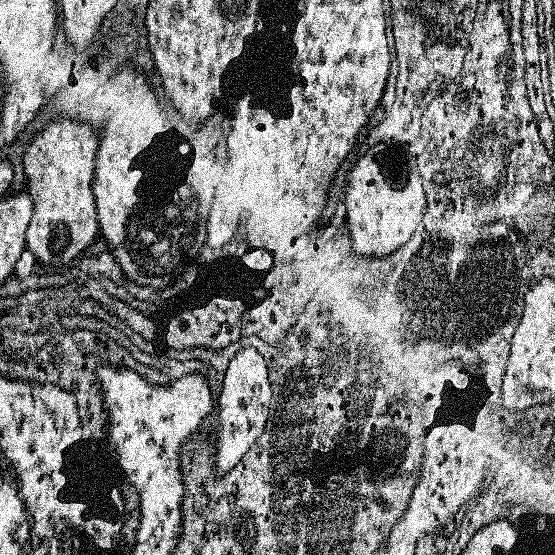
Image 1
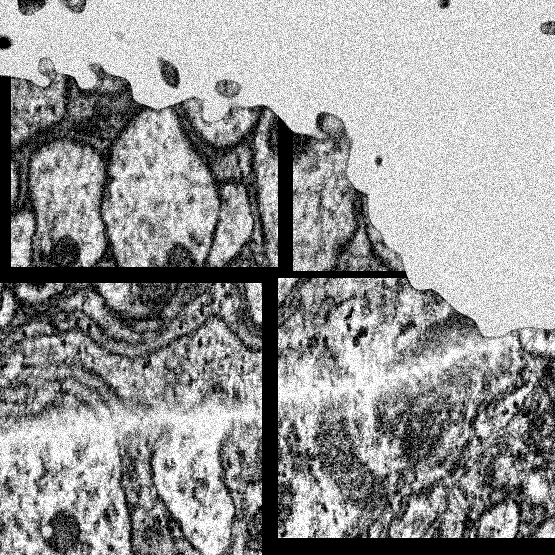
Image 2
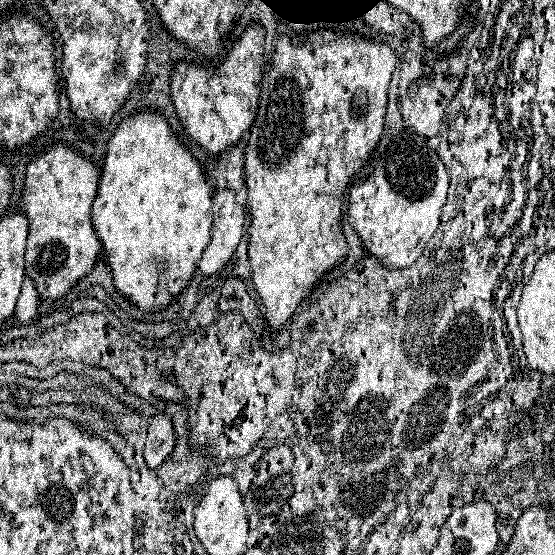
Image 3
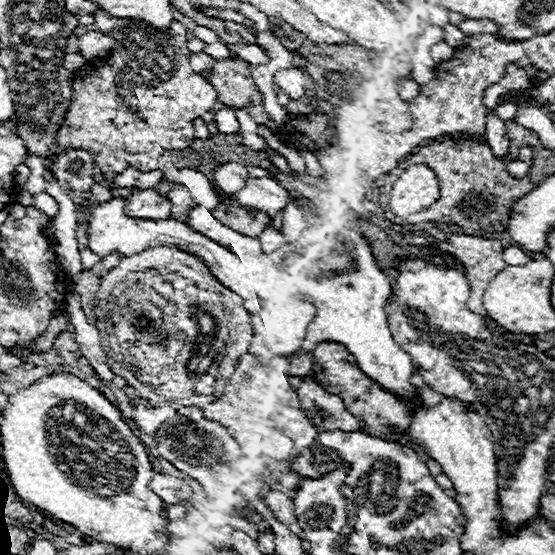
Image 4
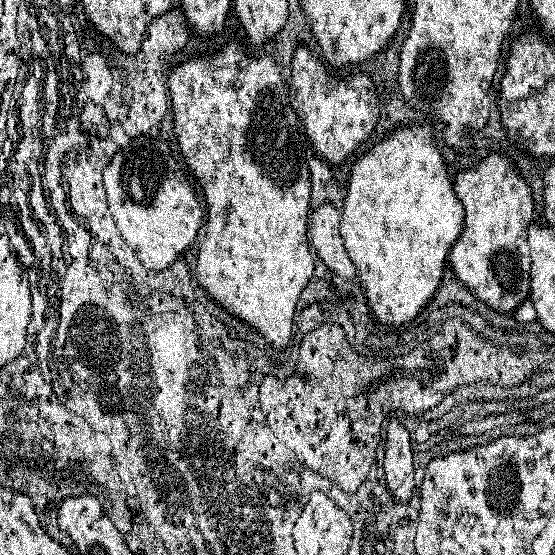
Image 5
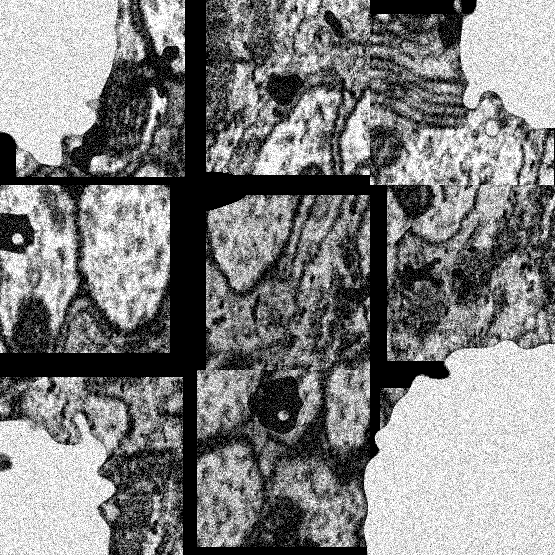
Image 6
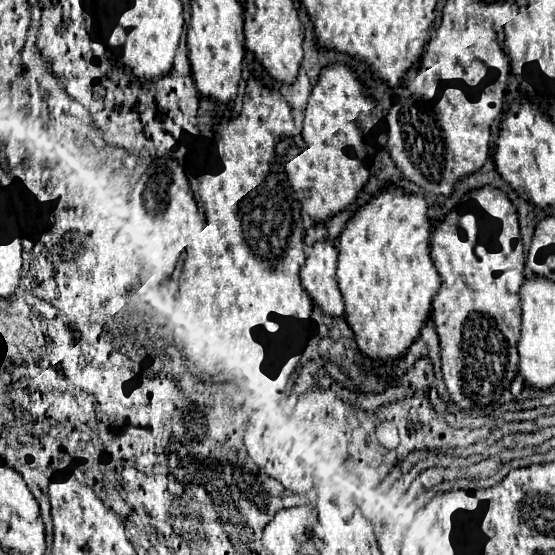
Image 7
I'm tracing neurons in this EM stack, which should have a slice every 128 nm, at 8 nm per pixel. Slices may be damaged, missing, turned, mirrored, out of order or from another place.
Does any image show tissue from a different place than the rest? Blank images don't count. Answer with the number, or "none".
4

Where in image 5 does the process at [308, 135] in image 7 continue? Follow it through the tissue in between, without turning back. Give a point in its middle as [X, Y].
[337, 114]

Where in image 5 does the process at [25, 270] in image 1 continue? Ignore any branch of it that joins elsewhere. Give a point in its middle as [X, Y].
[525, 314]

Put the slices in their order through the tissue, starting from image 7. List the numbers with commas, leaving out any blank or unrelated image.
7, 6, 5, 3, 2, 1

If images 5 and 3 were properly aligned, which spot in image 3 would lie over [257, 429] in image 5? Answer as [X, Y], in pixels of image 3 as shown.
[297, 429]

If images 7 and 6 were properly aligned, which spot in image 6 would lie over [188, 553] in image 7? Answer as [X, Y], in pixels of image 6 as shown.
[175, 542]

